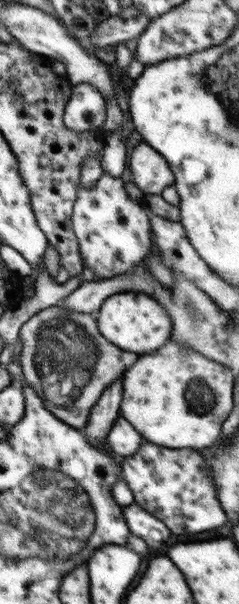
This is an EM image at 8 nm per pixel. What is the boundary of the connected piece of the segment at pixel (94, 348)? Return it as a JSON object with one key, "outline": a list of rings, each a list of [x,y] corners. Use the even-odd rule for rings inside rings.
{"outline":[[[57,304],[52,305],[20,325],[19,340],[23,345],[19,358],[24,379],[33,385],[53,415],[78,430],[87,423],[91,408],[105,387],[125,373],[121,361],[125,351],[101,337],[90,314],[65,311]]]}

